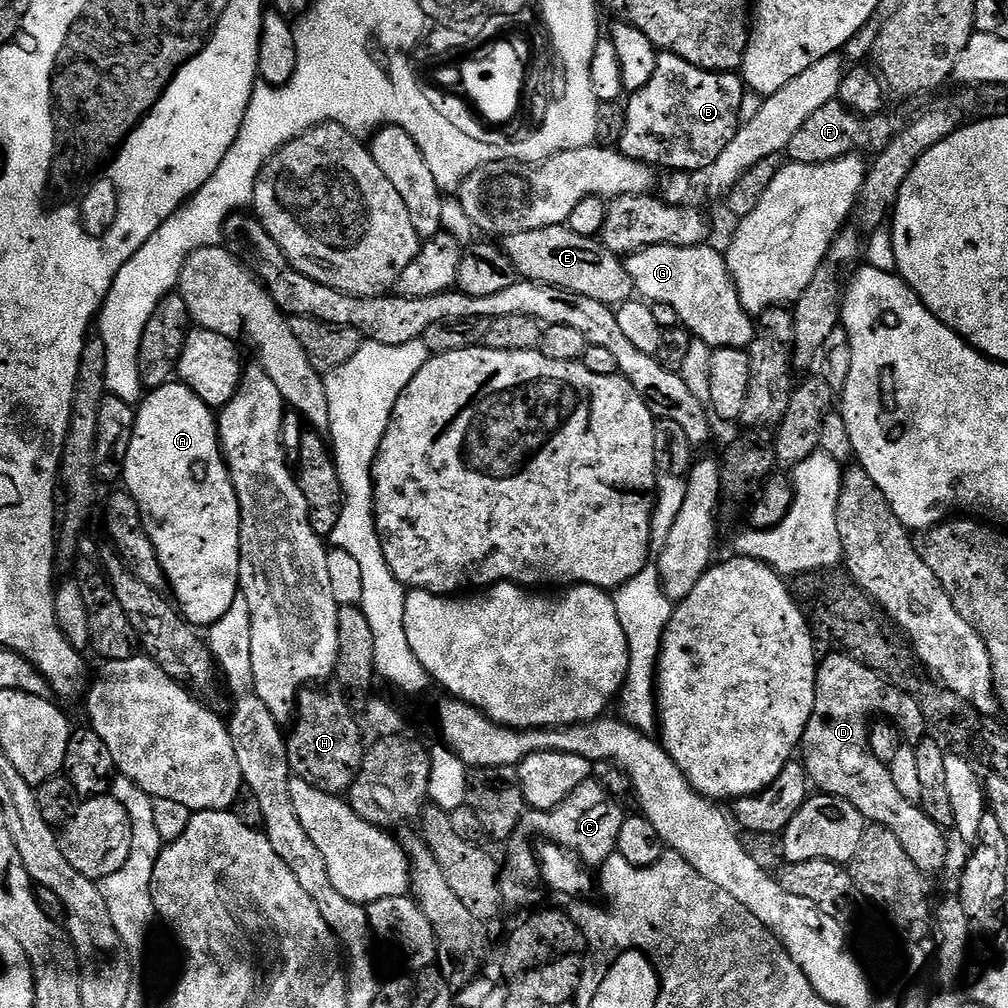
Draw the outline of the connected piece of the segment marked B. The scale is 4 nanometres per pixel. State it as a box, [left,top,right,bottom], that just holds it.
[618,52,746,174]

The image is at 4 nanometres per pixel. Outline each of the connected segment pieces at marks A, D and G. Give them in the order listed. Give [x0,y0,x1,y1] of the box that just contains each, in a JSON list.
[[122,382,240,630],[802,650,948,874],[626,243,756,350]]

